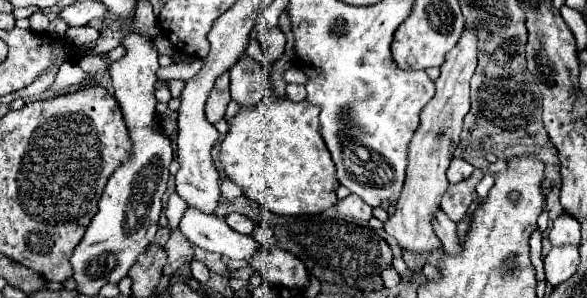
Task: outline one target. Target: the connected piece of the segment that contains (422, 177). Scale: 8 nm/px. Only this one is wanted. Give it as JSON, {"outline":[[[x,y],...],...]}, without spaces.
{"outline":[[[464,26],[458,44],[446,54],[446,62],[440,66],[440,76],[436,80],[436,94],[424,106],[420,114],[420,126],[408,144],[408,166],[406,182],[402,194],[396,202],[396,212],[384,222],[384,230],[398,240],[402,248],[422,252],[436,250],[440,242],[432,230],[430,218],[440,208],[440,198],[448,188],[446,168],[450,166],[452,154],[460,140],[462,120],[470,110],[470,78],[476,70],[476,46],[478,38],[472,26]]]}

